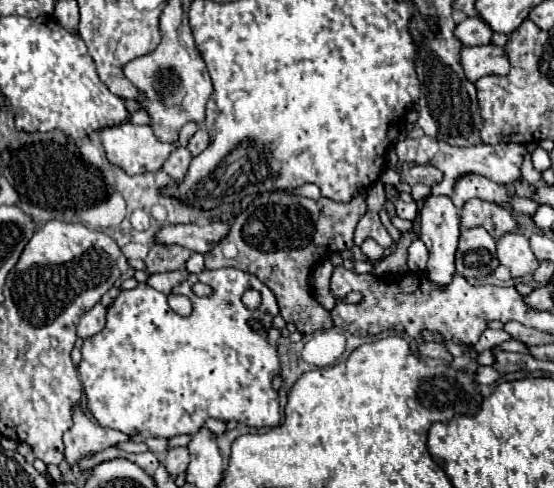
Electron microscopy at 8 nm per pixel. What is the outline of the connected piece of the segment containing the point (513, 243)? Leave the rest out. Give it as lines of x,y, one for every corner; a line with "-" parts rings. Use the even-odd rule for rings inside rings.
506,233
498,241
498,259
512,271
512,277
524,277
538,269
538,261
522,233

